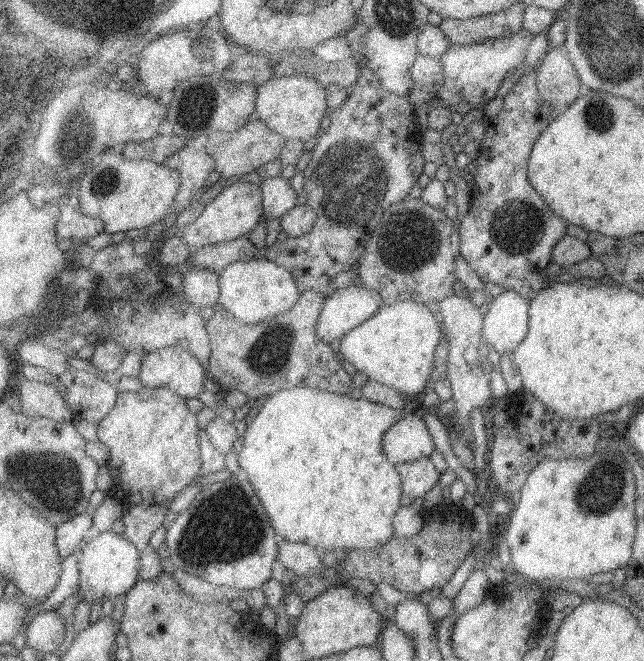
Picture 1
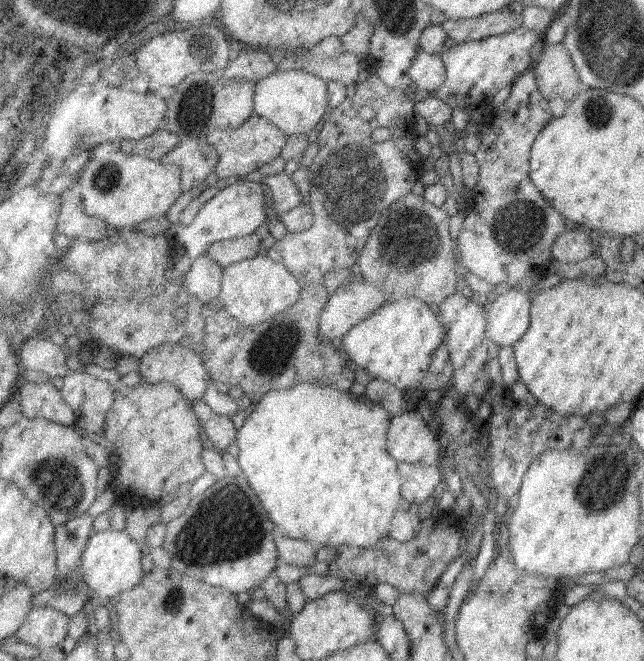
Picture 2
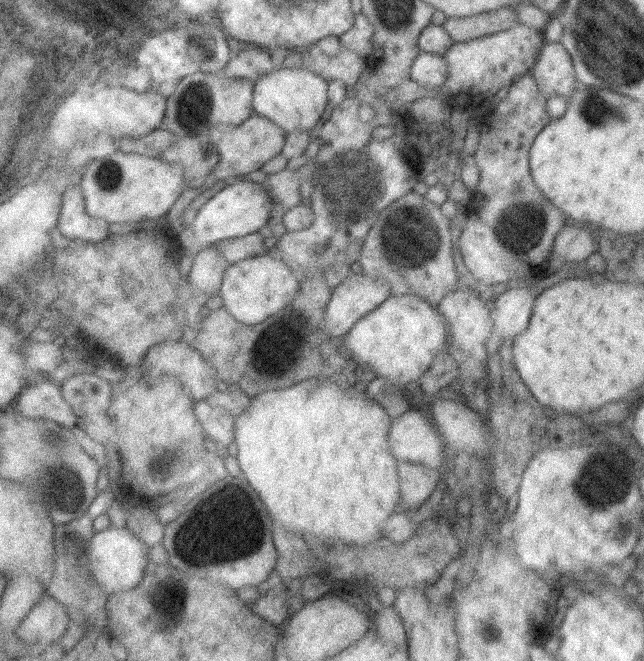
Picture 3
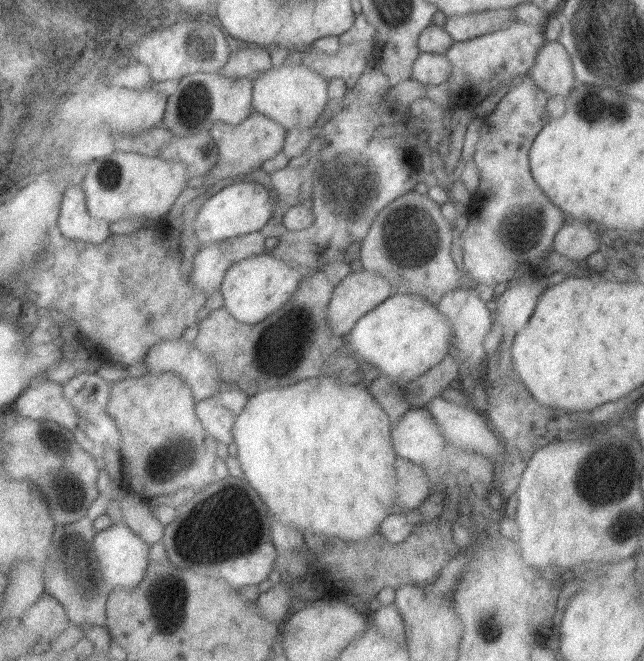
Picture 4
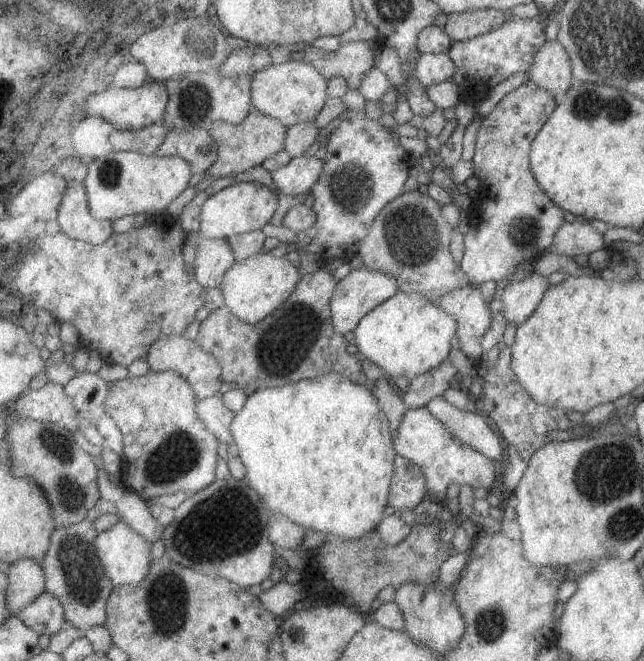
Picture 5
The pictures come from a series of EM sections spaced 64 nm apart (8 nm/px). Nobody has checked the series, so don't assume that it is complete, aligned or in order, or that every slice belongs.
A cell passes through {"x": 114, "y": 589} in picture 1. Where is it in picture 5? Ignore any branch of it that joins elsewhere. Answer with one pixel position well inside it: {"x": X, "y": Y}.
{"x": 127, "y": 558}

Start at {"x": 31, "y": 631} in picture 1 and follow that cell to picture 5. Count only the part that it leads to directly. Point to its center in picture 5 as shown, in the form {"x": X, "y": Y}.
{"x": 47, "y": 616}

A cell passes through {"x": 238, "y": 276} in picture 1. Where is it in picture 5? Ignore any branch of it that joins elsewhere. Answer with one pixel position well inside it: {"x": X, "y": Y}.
{"x": 254, "y": 289}

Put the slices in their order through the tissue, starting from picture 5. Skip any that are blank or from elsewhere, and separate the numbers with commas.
5, 4, 3, 2, 1

